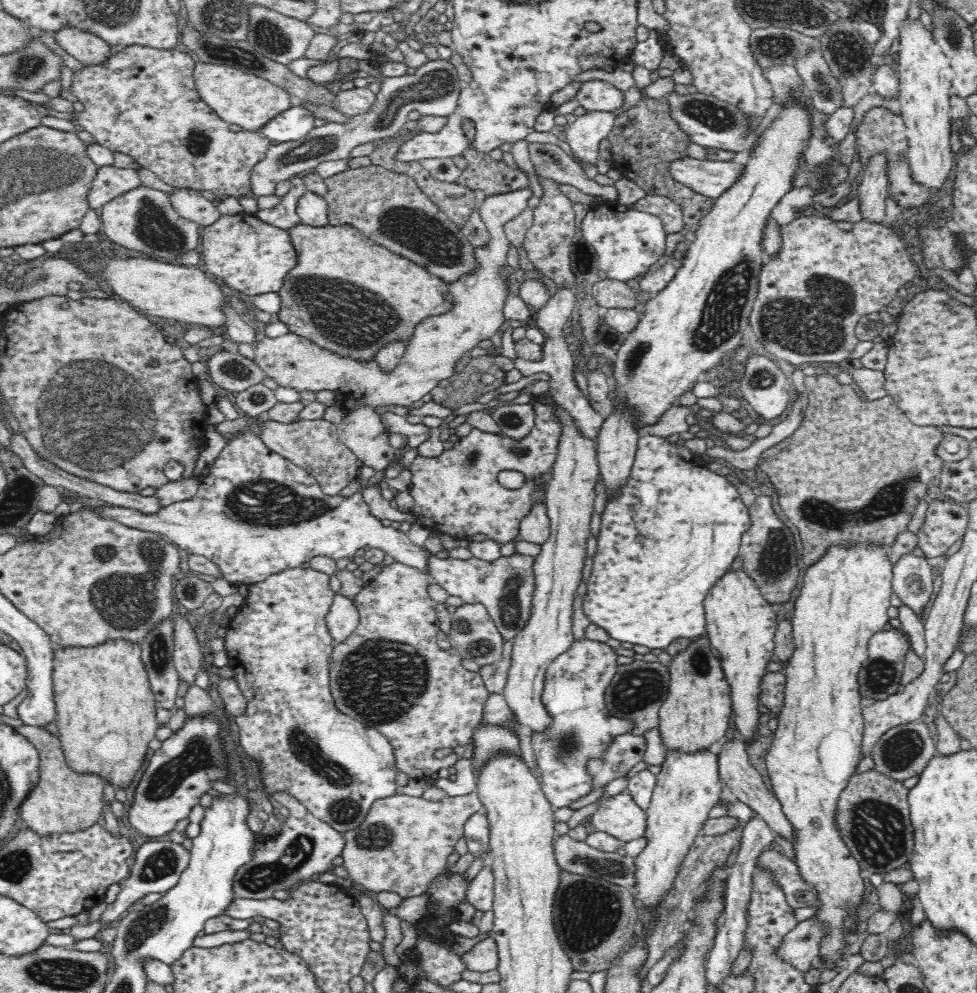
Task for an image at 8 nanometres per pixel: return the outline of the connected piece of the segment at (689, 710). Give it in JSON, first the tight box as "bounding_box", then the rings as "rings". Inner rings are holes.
{"bounding_box":[657,634,732,753],"rings":[[[704,634],[700,638],[691,640],[685,650],[673,656],[668,667],[671,672],[668,697],[658,710],[657,726],[660,735],[662,735],[664,746],[668,747],[668,751],[684,751],[686,753],[709,749],[710,745],[720,740],[728,730],[730,716],[732,716],[732,698],[724,671],[722,671],[722,665],[720,665],[715,650],[711,647],[708,635]]]}

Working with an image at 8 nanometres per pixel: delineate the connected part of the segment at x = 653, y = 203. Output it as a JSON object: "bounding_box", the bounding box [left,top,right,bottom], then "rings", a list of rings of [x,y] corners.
{"bounding_box":[626,195,684,235],"rings":[[[646,195],[642,200],[626,208],[660,218],[667,235],[678,233],[684,227],[682,207],[665,196]]]}

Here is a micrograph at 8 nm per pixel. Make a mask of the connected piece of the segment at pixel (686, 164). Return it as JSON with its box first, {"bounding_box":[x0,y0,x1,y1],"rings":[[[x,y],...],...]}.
{"bounding_box":[669,158,745,199],"rings":[[[683,158],[669,164],[671,177],[694,192],[717,199],[732,186],[745,169],[744,164],[726,160]]]}

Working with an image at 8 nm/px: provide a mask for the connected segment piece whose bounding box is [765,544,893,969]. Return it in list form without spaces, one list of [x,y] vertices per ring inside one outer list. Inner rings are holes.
[[[875,544],[832,546],[822,560],[814,562],[806,570],[791,619],[795,649],[785,661],[783,669],[786,676],[784,706],[777,715],[778,726],[765,758],[772,791],[782,803],[782,810],[796,831],[792,843],[798,871],[804,882],[816,889],[820,908],[812,917],[828,927],[828,934],[822,938],[818,952],[818,957],[826,965],[824,969],[845,965],[844,949],[855,937],[855,906],[862,902],[864,894],[864,881],[860,877],[862,868],[842,840],[836,827],[835,812],[840,793],[847,788],[851,776],[856,774],[857,764],[863,758],[861,744],[864,721],[860,707],[862,696],[858,693],[858,673],[867,659],[870,637],[882,631],[890,620],[888,609],[893,593],[893,564],[888,552],[884,546]],[[848,902],[853,904],[852,909],[848,909]]]

